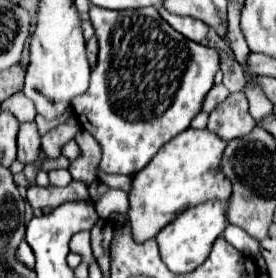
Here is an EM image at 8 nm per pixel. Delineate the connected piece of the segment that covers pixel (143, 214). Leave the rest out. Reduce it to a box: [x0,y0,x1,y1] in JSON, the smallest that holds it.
[127,128,231,242]

